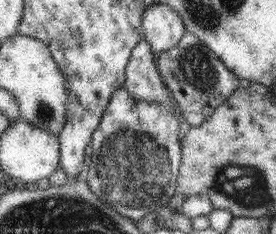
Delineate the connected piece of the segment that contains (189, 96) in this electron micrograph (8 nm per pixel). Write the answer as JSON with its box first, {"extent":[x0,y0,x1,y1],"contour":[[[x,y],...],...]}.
{"extent":[157,31,246,126],"contour":[[[186,31],[182,40],[173,49],[157,53],[157,65],[171,93],[178,103],[179,110],[189,126],[200,126],[213,116],[213,112],[224,105],[237,88],[246,83],[201,38]]]}

